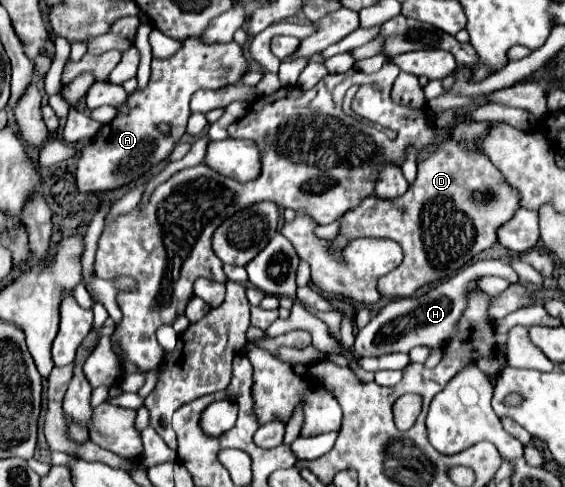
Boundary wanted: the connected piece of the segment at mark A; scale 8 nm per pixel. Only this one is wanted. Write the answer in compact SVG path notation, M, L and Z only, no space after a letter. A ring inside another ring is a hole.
M188 37L176 55L168 59L152 59L150 83L144 91L132 93L126 107L118 107L112 123L104 125L100 133L82 147L78 159L78 189L82 193L106 193L122 185L130 185L136 177L144 175L152 165L164 161L178 139L186 133L190 117L190 97L198 89L220 89L240 81L248 63L236 41L230 43L204 43L200 37ZM170 123L172 135L162 135L156 125Z

